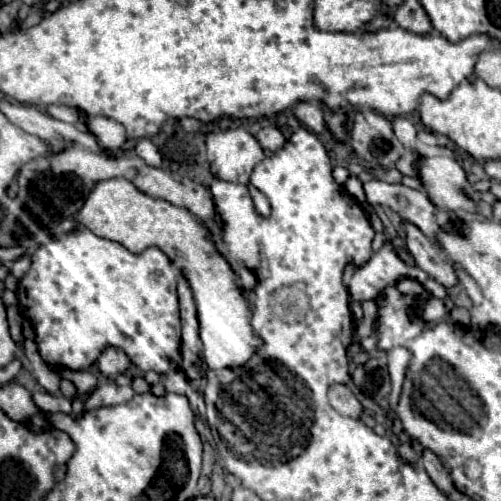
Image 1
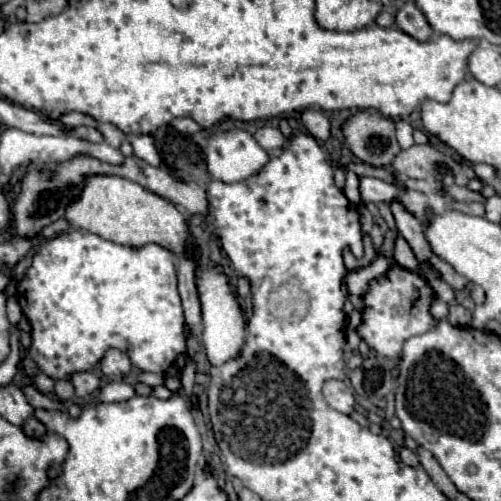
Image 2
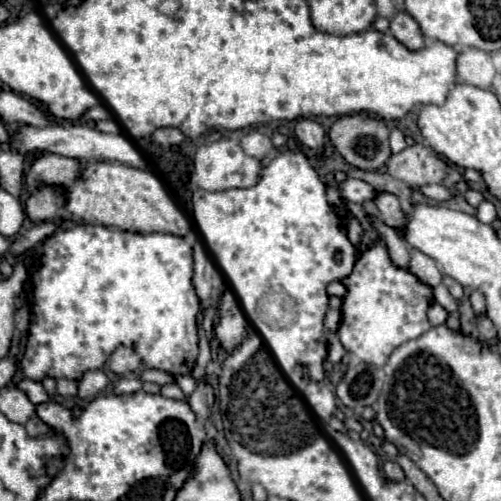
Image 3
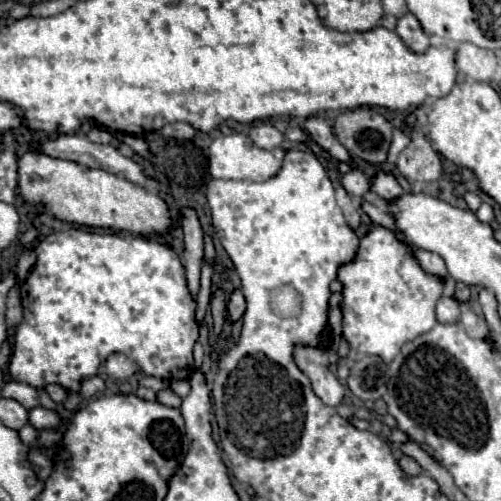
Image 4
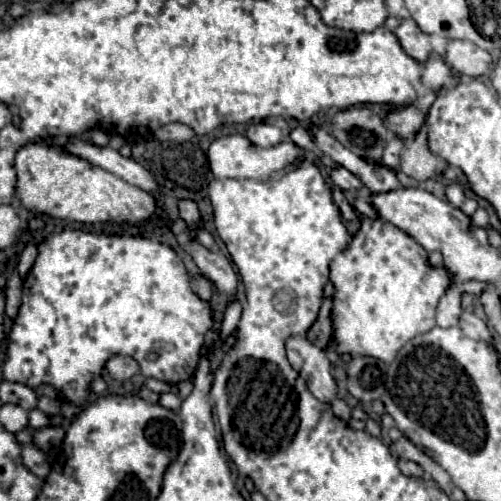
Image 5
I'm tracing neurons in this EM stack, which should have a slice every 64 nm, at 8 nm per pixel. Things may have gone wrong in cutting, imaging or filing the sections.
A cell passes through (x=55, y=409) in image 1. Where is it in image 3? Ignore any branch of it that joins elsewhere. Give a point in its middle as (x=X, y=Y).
(x=35, y=391)

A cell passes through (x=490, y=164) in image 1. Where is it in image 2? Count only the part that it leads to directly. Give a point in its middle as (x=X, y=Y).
(x=485, y=173)

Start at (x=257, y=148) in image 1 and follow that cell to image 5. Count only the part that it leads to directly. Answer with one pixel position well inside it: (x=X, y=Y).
(x=235, y=157)

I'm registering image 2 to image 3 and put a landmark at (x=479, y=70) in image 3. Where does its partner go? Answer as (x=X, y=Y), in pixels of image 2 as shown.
(x=485, y=66)

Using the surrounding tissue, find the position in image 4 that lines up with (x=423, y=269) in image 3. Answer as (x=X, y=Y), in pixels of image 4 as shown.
(x=428, y=266)

